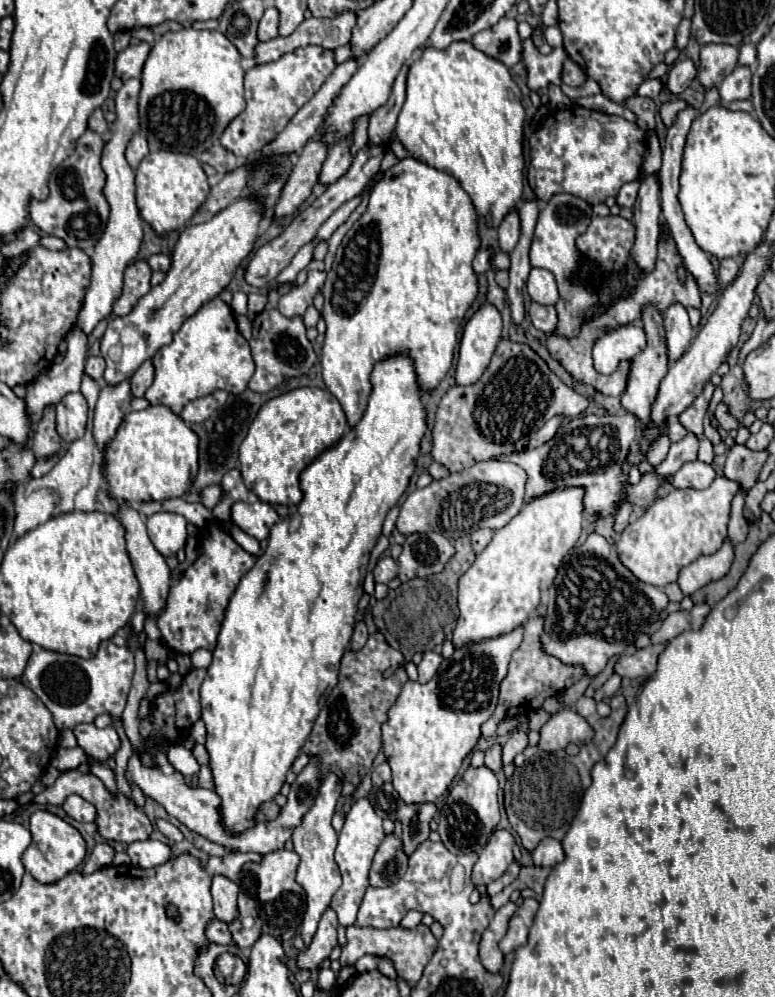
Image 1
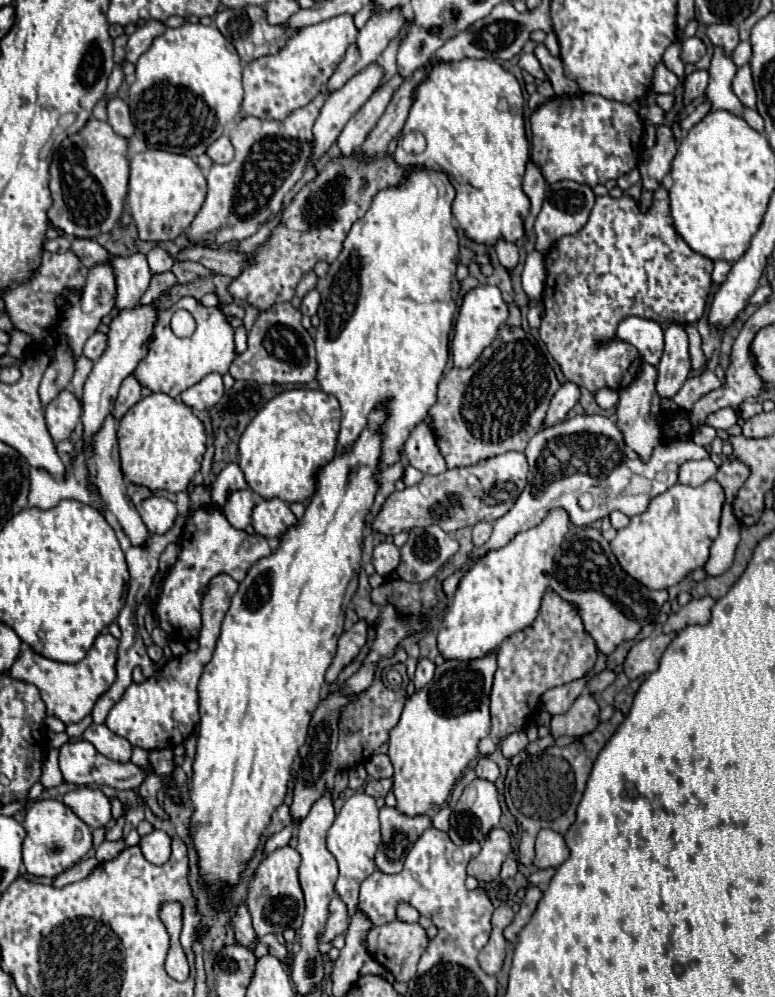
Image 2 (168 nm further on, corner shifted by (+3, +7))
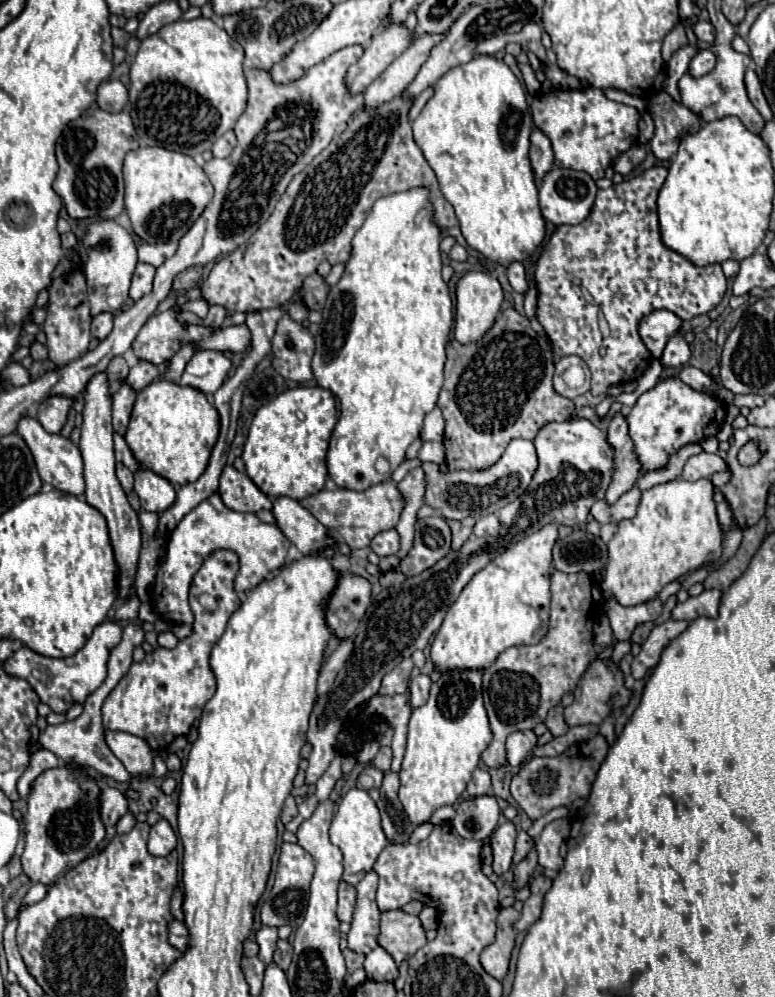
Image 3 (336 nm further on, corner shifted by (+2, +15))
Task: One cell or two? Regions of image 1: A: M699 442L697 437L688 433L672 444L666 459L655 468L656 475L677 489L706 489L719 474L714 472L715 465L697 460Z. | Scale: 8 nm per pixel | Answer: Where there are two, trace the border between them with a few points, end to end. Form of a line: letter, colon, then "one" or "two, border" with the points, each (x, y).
A: two, border (696, 460), (686, 462), (670, 478), (669, 482)

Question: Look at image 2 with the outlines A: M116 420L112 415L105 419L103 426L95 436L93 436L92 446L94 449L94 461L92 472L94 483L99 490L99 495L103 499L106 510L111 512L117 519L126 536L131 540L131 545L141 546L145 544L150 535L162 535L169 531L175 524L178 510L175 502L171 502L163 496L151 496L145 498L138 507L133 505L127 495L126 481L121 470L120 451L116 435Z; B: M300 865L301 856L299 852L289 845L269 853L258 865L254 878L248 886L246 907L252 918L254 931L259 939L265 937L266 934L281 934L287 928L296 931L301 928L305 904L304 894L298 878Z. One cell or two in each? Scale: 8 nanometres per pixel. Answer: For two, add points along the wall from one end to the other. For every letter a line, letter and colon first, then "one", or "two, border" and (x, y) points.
A: two, border (137, 507), (138, 515), (150, 534)
B: one

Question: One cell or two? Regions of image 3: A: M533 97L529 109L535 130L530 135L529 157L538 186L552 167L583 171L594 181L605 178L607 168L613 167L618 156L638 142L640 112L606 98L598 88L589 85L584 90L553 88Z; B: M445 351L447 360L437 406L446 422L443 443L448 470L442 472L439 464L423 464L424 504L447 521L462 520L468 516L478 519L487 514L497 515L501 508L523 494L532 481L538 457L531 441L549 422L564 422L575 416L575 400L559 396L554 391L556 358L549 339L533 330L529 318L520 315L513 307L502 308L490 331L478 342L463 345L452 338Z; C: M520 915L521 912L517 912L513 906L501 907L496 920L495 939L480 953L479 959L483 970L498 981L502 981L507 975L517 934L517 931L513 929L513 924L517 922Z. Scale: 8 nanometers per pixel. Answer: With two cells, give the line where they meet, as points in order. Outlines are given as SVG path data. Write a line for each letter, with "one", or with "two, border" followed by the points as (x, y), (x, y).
A: two, border (535, 129), (539, 129), (549, 140), (553, 153), (553, 166)
B: two, border (531, 440), (525, 438), (512, 439), (499, 458), (487, 467), (448, 469)
C: one

